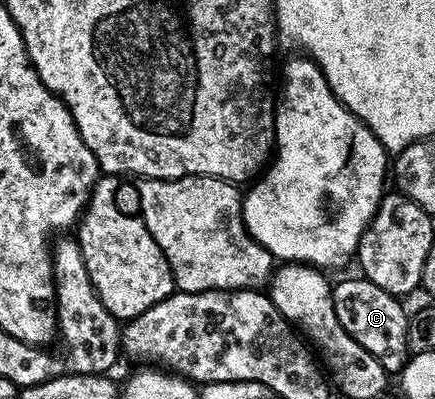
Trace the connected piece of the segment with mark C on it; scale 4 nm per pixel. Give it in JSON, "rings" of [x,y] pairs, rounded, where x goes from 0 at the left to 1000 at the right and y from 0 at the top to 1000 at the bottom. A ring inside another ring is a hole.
{"rings":[[[837,692],[802,694],[763,717],[766,767],[779,810],[789,810],[789,830],[825,860],[885,922],[887,937],[913,940],[931,922],[945,887],[936,860],[936,820],[943,787],[920,764],[906,737],[880,729],[880,719],[862,719],[862,709],[841,704]]]}

